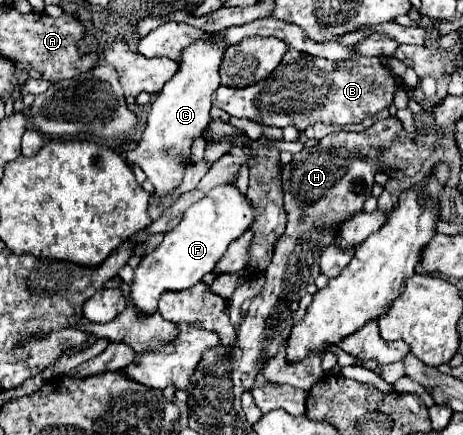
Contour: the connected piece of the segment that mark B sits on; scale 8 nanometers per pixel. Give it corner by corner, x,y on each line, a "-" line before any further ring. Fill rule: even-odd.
289,49
279,67
267,79
243,89
221,85
213,93
213,105
223,109
227,115
247,117
261,125
281,129
295,125
305,131
317,121
335,125
361,123
365,117
387,109
393,103
393,95
395,81
389,69
381,65
379,57
357,55
345,61
329,61

